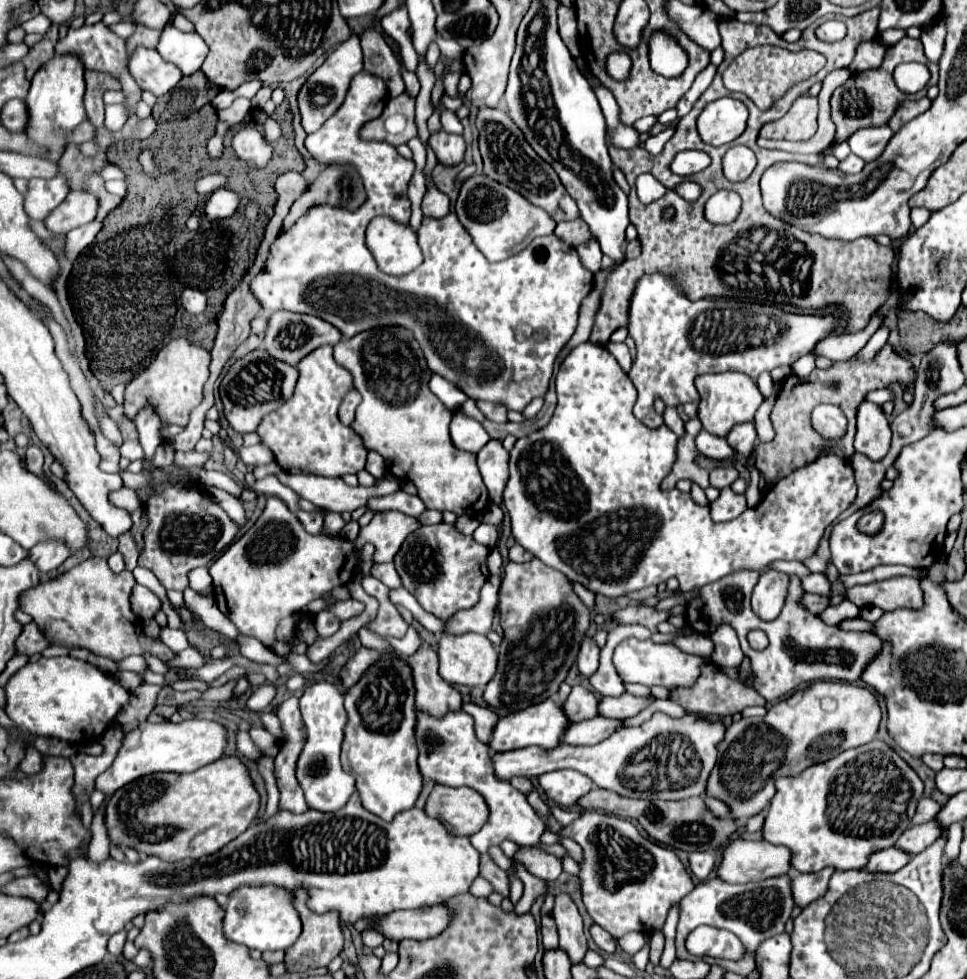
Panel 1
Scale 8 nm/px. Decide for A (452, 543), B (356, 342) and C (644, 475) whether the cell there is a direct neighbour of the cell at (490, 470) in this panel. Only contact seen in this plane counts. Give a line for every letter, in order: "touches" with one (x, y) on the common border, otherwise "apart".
A: apart
B: touches (482, 478)
C: touches (508, 476)

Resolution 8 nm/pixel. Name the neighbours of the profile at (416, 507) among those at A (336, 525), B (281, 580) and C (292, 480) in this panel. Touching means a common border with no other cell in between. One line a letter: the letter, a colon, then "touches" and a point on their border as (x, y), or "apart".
A: apart
B: touches (397, 510)
C: touches (382, 495)

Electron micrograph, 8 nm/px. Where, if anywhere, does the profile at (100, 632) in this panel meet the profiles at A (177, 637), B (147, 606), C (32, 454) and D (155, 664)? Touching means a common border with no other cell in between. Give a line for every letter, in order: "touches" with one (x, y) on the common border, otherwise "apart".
A: touches (167, 646)
B: touches (131, 606)
C: apart
D: touches (153, 655)

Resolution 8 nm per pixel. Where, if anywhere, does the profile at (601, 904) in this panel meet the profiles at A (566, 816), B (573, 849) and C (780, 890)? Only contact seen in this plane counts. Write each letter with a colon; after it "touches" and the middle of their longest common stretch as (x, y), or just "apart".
A: touches (573, 820)
B: touches (579, 845)
C: touches (689, 892)

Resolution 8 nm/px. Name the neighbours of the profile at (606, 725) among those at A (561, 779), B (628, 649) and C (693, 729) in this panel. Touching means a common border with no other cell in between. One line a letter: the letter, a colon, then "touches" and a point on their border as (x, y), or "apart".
A: apart
B: apart
C: touches (592, 743)

